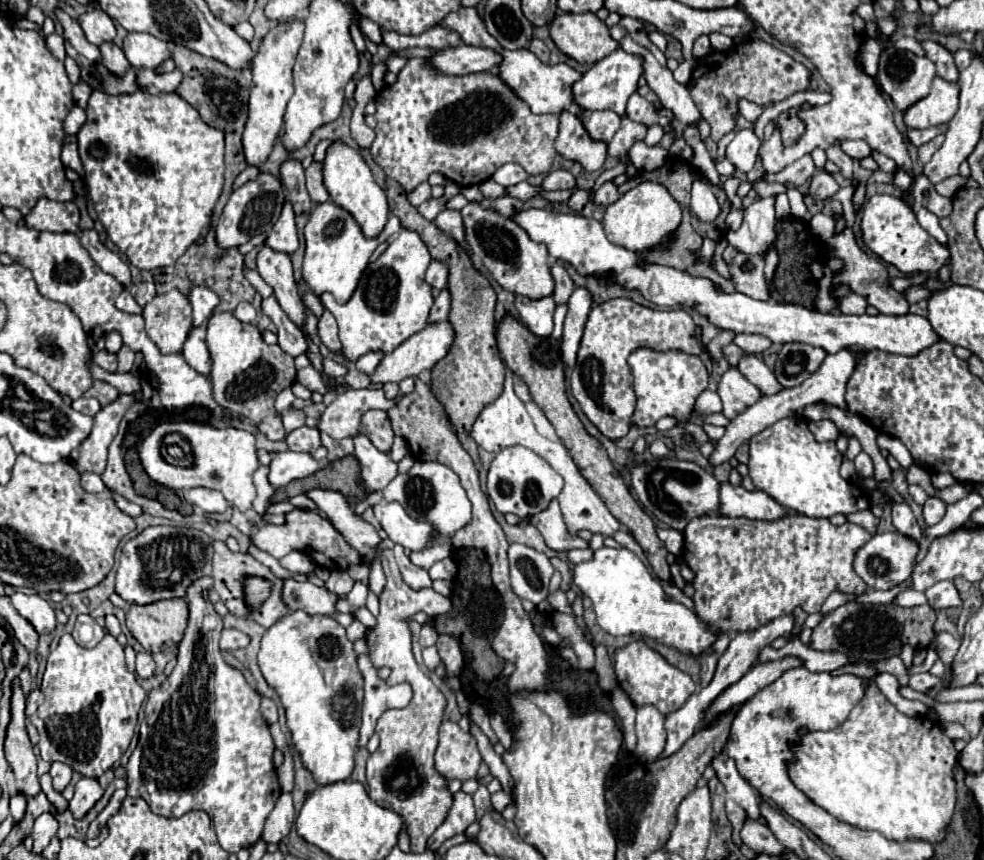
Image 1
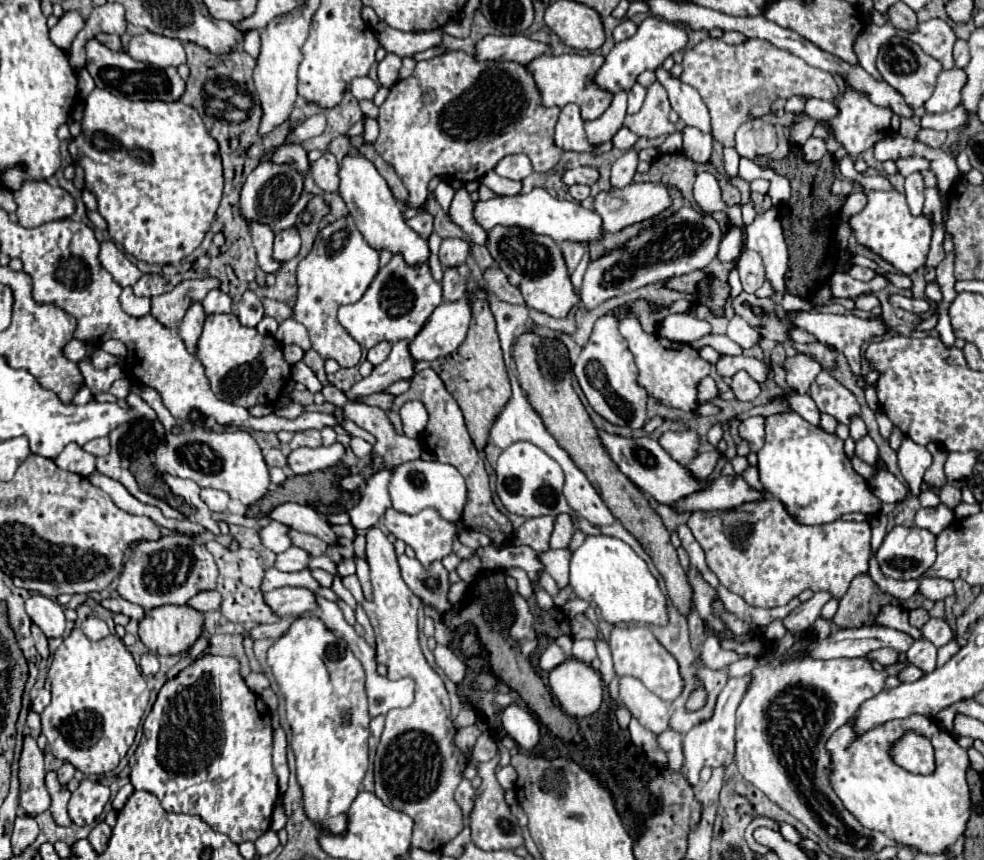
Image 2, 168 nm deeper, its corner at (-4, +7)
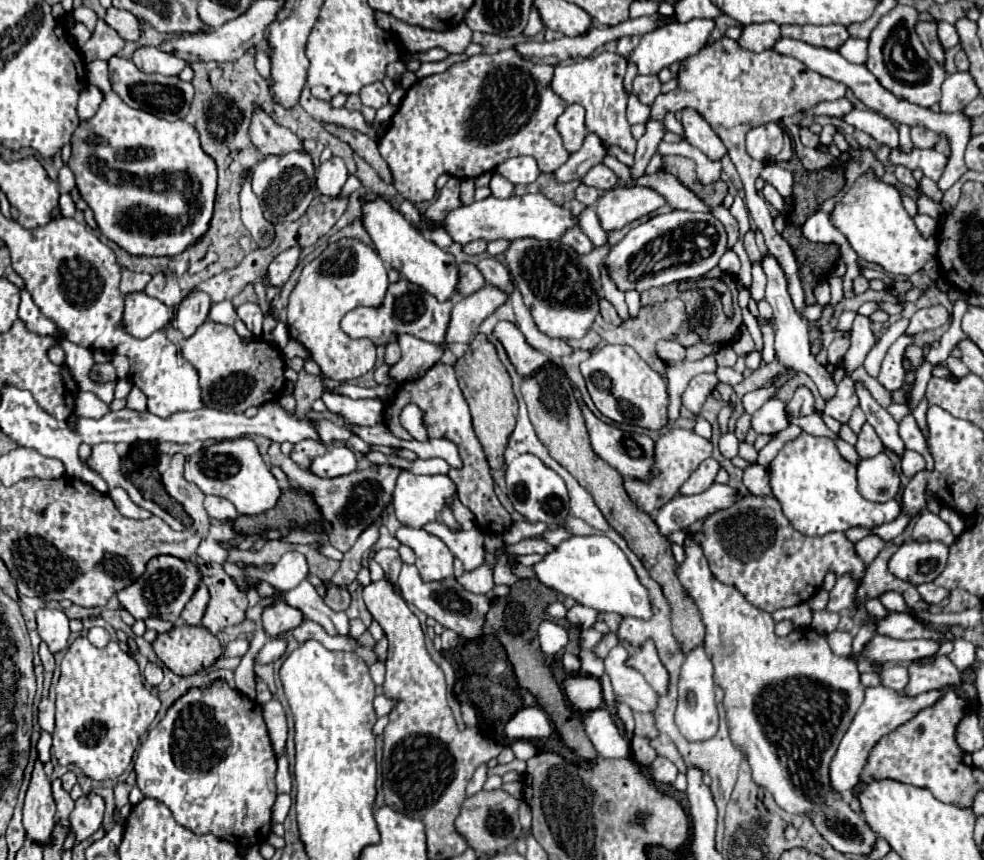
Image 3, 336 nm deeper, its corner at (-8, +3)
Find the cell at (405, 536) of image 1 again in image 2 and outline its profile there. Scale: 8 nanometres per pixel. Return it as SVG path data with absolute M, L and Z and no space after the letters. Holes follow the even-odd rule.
M388 508L384 524L398 540L414 548L416 558L424 568L430 568L432 562L442 560L452 552L456 524L442 520L438 512L430 512L430 508L416 516L406 516Z

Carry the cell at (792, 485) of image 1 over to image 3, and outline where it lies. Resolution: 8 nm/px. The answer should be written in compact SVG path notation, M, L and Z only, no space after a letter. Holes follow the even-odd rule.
M802 432L798 438L786 442L778 456L770 462L770 488L782 504L784 516L790 524L806 536L822 536L834 530L846 532L852 526L876 528L896 520L900 506L896 500L874 504L858 492L854 466L848 464L836 450L834 442L824 436L810 436Z

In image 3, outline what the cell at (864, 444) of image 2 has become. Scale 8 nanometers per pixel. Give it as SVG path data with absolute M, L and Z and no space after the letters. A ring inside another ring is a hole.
M864 424L862 432L858 434L856 450L858 450L860 458L872 458L872 456L884 452L884 444L882 444L882 440L878 438L878 434L874 432L874 428L870 424Z

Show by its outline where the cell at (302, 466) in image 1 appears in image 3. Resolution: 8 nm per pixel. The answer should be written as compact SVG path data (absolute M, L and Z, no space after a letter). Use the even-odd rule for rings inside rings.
M334 444L324 456L318 456L310 464L310 472L320 478L334 478L354 472L356 456L354 450L346 444Z

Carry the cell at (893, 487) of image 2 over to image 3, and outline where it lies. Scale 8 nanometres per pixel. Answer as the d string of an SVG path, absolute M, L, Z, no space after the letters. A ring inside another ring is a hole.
M886 452L858 464L858 490L872 502L888 502L900 494L900 476Z

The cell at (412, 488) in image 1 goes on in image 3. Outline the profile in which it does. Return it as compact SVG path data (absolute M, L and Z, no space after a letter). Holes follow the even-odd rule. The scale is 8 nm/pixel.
M402 472L396 482L396 490L392 496L392 504L396 510L396 518L412 528L422 528L428 522L438 520L444 506L452 506L456 498L456 484L450 480L450 476L436 474L436 476L416 476L412 472Z

